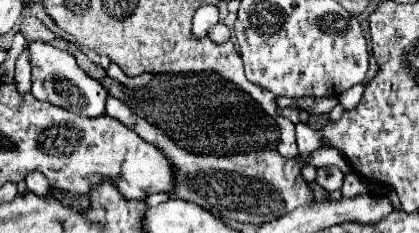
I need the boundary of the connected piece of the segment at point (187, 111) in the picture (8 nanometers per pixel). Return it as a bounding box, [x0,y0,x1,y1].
[20,17,280,155]

